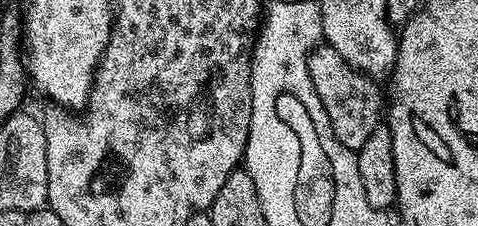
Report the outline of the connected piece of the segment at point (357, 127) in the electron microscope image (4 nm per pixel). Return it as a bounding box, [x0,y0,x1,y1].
[307,43,385,151]

